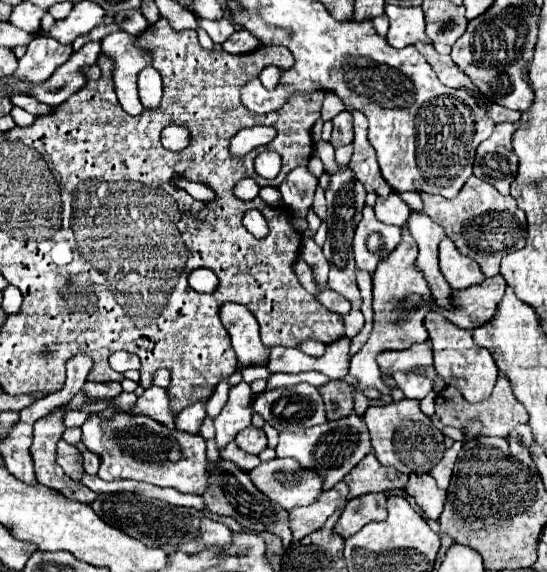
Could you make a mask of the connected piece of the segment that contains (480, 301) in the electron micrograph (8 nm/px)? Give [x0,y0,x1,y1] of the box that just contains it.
[437,278,507,330]

